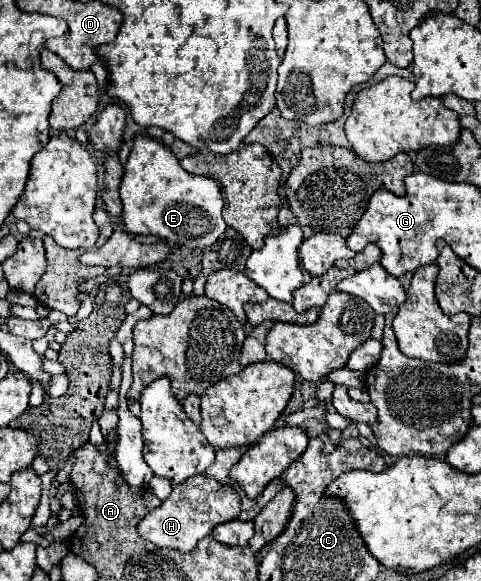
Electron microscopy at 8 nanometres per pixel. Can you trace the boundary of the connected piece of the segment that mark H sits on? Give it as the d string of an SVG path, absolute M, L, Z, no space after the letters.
M196 475L176 485L170 497L164 499L160 507L152 509L138 523L138 535L158 547L170 547L188 553L196 547L196 543L202 537L210 535L216 525L232 521L238 515L240 515L240 497L230 485L222 485L206 475Z

